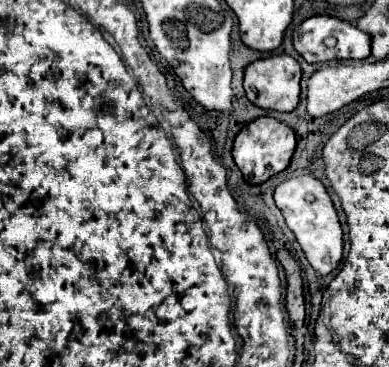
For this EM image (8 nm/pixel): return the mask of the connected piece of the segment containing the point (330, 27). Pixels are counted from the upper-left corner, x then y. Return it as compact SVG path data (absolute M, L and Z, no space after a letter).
M312 16L294 30L294 48L310 64L328 60L362 60L370 56L370 38L346 20L334 16Z

